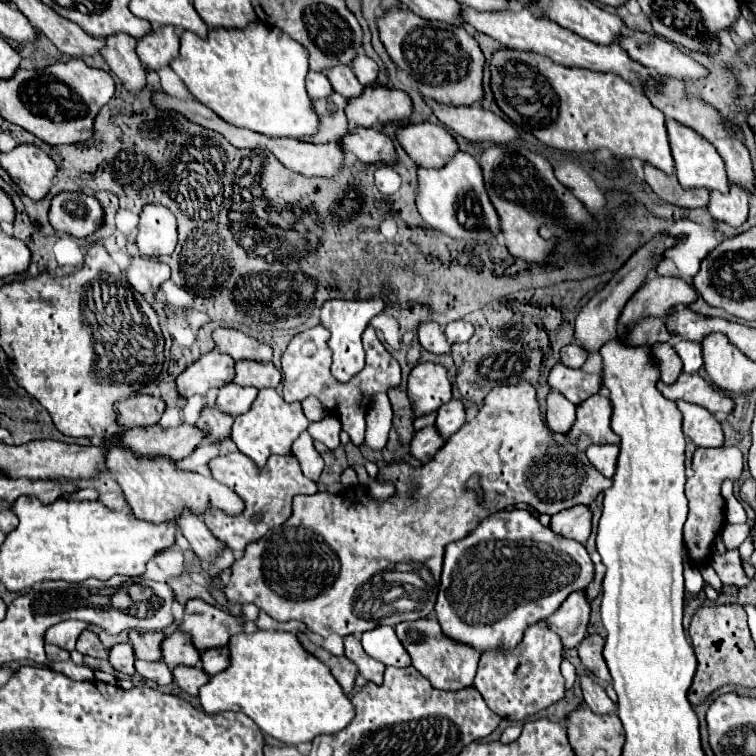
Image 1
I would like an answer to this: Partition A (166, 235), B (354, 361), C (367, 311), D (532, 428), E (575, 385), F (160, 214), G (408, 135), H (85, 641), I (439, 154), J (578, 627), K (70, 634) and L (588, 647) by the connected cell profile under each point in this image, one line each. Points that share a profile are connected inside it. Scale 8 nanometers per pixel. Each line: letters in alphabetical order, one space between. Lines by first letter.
A F
B C
D
E
G I
H
J
K
L

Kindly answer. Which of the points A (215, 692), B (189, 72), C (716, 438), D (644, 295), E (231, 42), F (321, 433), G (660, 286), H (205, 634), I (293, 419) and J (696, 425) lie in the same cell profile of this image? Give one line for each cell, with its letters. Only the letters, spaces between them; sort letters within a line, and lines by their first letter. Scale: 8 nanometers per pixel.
A
B E
C J
D G
F
H
I

